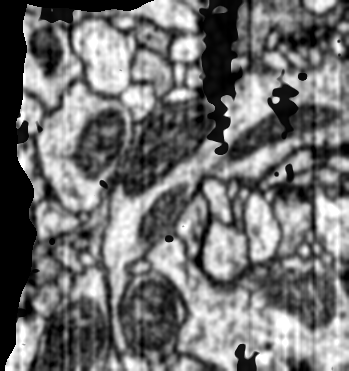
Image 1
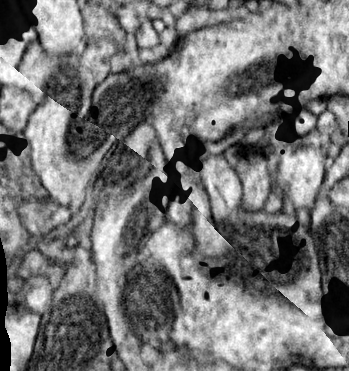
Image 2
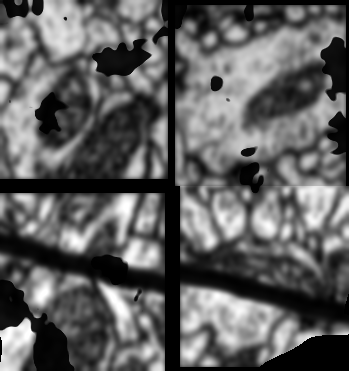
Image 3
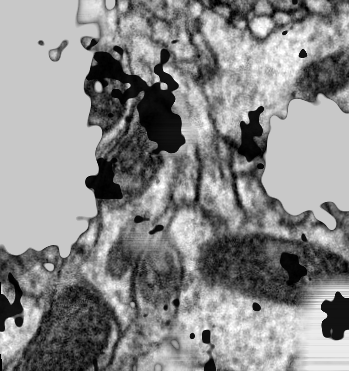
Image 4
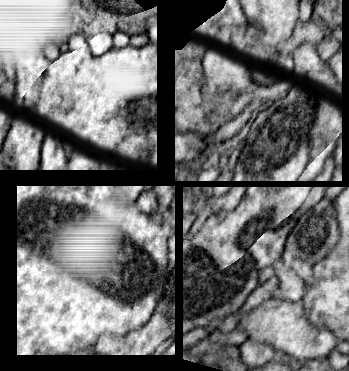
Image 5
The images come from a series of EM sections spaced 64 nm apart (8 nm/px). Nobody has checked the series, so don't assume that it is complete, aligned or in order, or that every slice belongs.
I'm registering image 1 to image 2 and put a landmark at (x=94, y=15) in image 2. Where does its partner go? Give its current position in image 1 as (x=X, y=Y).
(x=141, y=49)

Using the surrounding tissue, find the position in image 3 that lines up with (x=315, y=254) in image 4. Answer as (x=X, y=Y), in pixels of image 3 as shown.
(x=289, y=270)

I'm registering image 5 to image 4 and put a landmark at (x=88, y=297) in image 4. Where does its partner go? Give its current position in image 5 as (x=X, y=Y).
(x=210, y=262)

